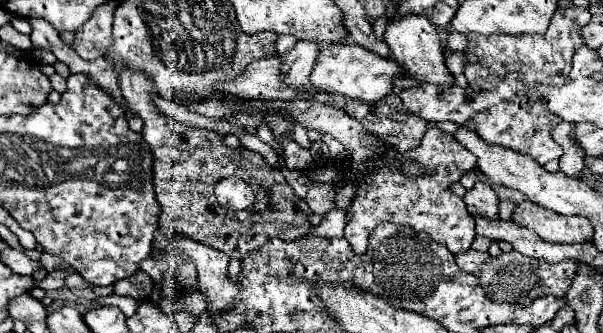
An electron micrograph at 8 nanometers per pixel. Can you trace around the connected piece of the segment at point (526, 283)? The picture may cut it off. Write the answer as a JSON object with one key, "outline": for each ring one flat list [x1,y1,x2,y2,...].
{"outline":[[502,252,496,258,490,258,488,264,482,264,480,270,476,272,480,286,492,300,508,302,508,304,530,304,530,290,540,288,542,294,552,294,552,296,564,296,576,276,578,270,576,260,562,260,556,264,548,264,542,260,534,260,528,256,522,256,520,252]]}

